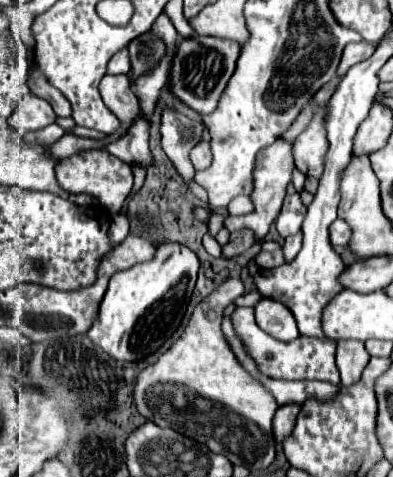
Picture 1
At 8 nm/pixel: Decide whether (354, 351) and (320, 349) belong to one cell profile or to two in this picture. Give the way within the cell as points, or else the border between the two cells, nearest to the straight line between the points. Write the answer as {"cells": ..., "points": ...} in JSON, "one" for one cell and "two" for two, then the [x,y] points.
{"cells":"two","points":[[337,341],[337,352],[335,361],[341,376],[341,385]]}

